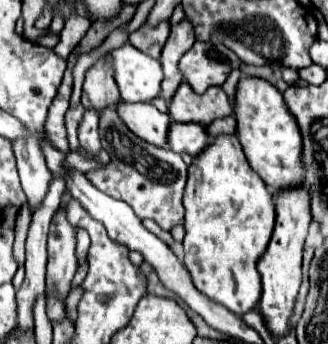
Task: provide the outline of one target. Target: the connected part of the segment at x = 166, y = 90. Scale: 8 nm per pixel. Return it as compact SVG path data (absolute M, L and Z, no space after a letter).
M181 20L177 26L171 28L171 34L167 38L167 44L161 54L161 66L163 66L163 82L161 82L161 98L169 104L171 96L175 96L175 88L183 82L183 74L179 72L179 60L181 56L195 44L193 26L189 20Z

